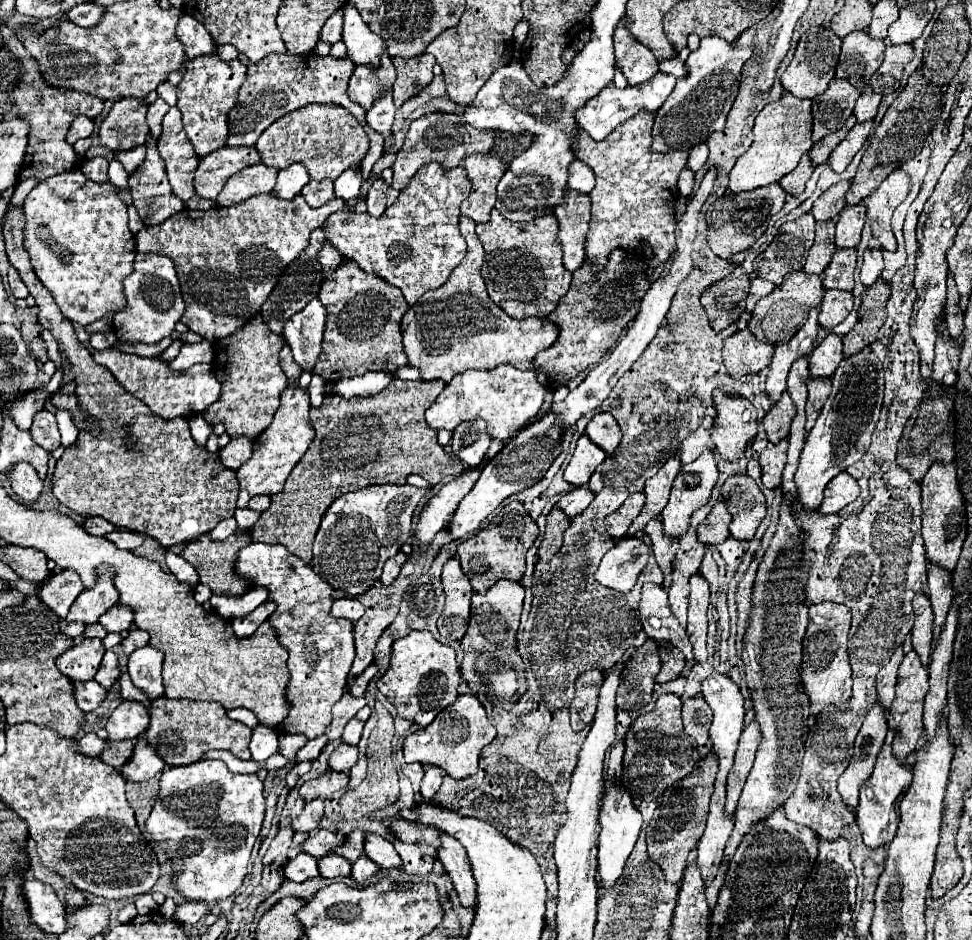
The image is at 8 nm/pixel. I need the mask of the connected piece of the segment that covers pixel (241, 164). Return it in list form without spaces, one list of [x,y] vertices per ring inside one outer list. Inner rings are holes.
[[[223,146],[221,150],[215,150],[215,154],[201,158],[199,168],[195,170],[195,184],[199,186],[199,198],[215,200],[223,190],[225,182],[235,172],[259,162],[261,156],[255,146],[237,146],[237,148]]]

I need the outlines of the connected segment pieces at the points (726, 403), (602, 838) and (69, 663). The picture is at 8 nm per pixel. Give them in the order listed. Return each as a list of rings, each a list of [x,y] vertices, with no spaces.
[[[715,390],[713,400],[717,408],[713,444],[723,460],[737,462],[745,448],[755,442],[757,410],[749,400],[727,396],[723,390]]]
[[[607,780],[605,786],[605,798],[603,798],[603,808],[599,814],[599,824],[601,824],[601,834],[599,834],[599,884],[605,888],[613,888],[619,876],[623,874],[625,862],[629,854],[633,852],[633,846],[637,842],[639,830],[641,830],[641,812],[633,806],[631,796],[621,784],[615,784],[613,780]]]
[[[79,638],[77,644],[57,658],[59,670],[71,680],[91,680],[101,664],[105,646],[95,638]]]

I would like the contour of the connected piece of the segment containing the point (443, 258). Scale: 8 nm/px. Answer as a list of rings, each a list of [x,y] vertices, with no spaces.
[[[439,162],[425,164],[411,178],[407,188],[397,198],[397,202],[393,202],[383,212],[383,216],[375,218],[367,212],[357,214],[353,208],[349,210],[349,206],[343,208],[343,210],[333,212],[327,218],[327,222],[323,224],[325,240],[341,256],[345,256],[347,260],[357,262],[361,270],[373,272],[375,276],[383,278],[391,286],[397,286],[403,292],[407,304],[413,306],[425,292],[443,286],[445,280],[449,278],[449,274],[453,272],[453,268],[463,260],[463,256],[467,252],[465,238],[459,232],[459,206],[469,196],[469,190],[471,190],[471,182],[469,182],[467,172],[463,168],[445,170],[445,168],[441,168]]]

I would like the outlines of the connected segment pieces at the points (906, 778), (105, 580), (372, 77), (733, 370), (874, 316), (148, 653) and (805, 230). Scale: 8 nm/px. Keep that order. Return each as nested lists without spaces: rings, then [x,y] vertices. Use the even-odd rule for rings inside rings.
[[[893,730],[887,732],[885,744],[877,756],[873,774],[867,778],[867,782],[861,786],[861,796],[859,796],[859,804],[857,804],[857,812],[855,812],[855,822],[859,826],[859,832],[863,836],[865,846],[869,848],[879,848],[879,846],[887,846],[891,842],[891,838],[895,836],[895,824],[899,820],[899,800],[901,794],[907,792],[907,786],[911,784],[911,768],[899,764],[895,760],[895,756],[891,754],[891,742],[893,742]]]
[[[99,566],[97,568],[97,582],[93,588],[85,588],[77,600],[73,602],[69,614],[65,616],[67,622],[85,622],[97,624],[99,616],[119,602],[119,592],[115,588],[115,570],[113,566]]]
[[[383,58],[383,70],[371,70],[371,66],[355,66],[355,72],[349,80],[349,98],[359,104],[363,110],[371,108],[371,102],[379,96],[383,86],[393,86],[395,68],[391,58]]]
[[[749,328],[735,332],[725,340],[723,360],[731,378],[741,378],[745,374],[757,374],[771,364],[775,346],[759,342]]]
[[[881,278],[873,286],[865,288],[863,302],[859,308],[859,320],[853,326],[853,330],[843,338],[845,356],[857,354],[865,346],[871,346],[877,340],[877,332],[887,318],[885,304],[889,300],[889,294],[891,294],[891,286]]]
[[[153,646],[137,648],[129,656],[129,676],[137,688],[147,692],[153,700],[163,696],[163,680],[161,680],[161,666],[163,666],[163,652]]]
[[[803,214],[793,222],[785,222],[779,228],[775,240],[769,244],[769,248],[755,258],[755,274],[779,286],[785,274],[803,270],[813,240],[815,218],[811,214]]]

